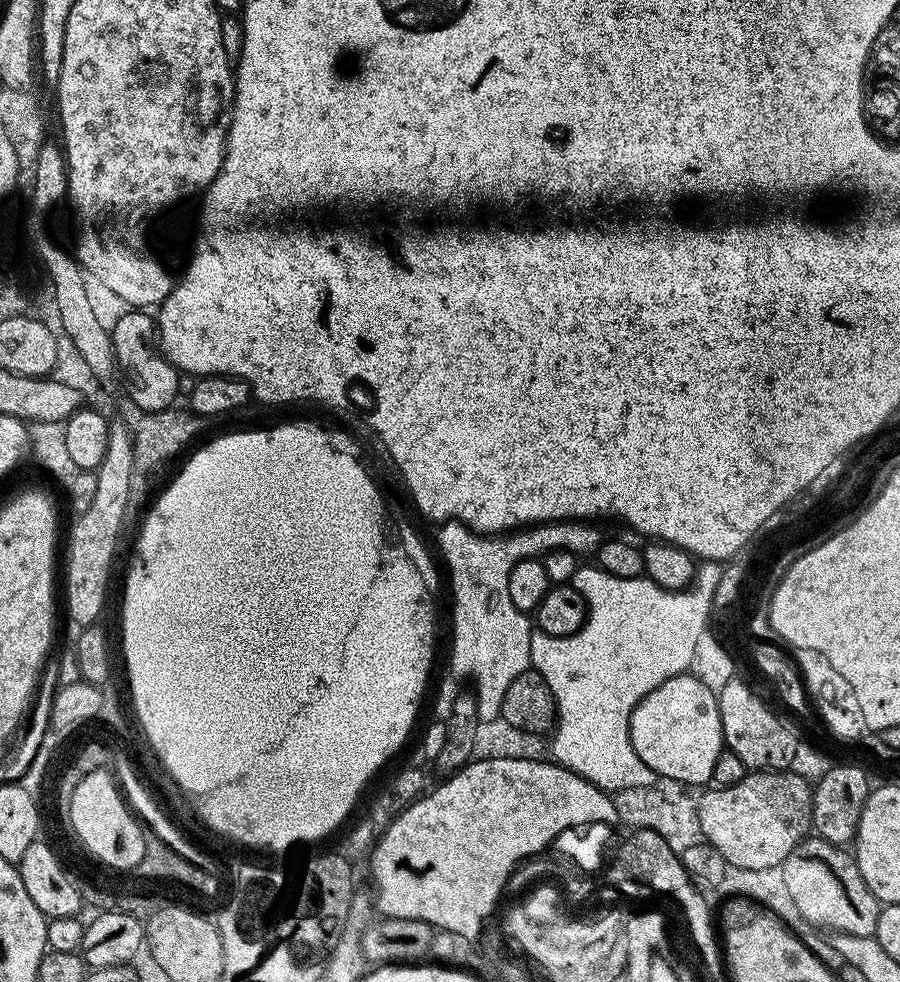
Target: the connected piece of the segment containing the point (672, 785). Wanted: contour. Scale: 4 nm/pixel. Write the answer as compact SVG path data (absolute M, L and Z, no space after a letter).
M663 778L653 779L650 786L641 788L627 788L615 793L614 803L619 823L629 824L629 829L642 829L657 831L666 838L666 846L679 854L686 846L701 843L700 823L696 809L697 797L691 796L689 789L677 780Z

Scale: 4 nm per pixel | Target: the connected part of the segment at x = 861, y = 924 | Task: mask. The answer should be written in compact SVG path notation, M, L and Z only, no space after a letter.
M804 838L794 846L794 850L790 850L782 867L786 874L786 887L790 890L790 898L794 898L794 906L798 906L801 921L820 930L832 928L833 933L845 932L855 936L876 935L882 901L872 893L870 886L866 886L866 878L862 878L855 855L851 851L819 838Z

